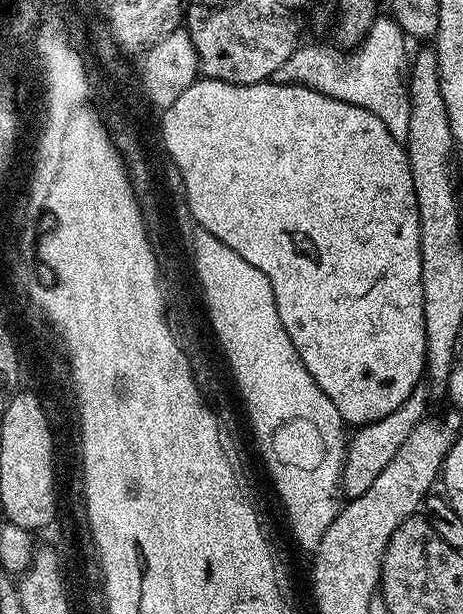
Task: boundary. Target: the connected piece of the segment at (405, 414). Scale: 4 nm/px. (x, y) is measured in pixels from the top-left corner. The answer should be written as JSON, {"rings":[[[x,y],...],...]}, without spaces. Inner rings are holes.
{"rings":[[[424,384],[416,386],[410,397],[394,413],[382,420],[359,427],[353,438],[351,435],[342,463],[344,469],[342,490],[348,498],[362,496],[362,492],[366,492],[366,488],[370,488],[370,484],[374,484],[374,480],[382,473],[382,468],[386,468],[386,464],[394,460],[394,455],[397,454],[398,448],[402,448],[406,436],[410,436],[410,432],[414,432],[416,425],[423,422],[429,413],[428,398],[430,399],[429,387]]]}

